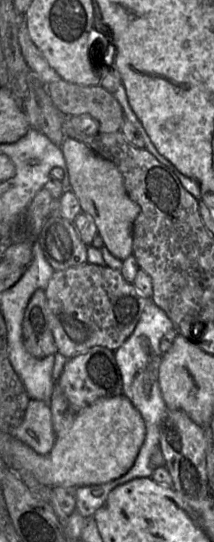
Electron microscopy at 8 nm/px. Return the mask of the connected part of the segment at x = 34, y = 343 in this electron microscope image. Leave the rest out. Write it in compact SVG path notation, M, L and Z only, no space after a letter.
M38 289L33 293L25 309L22 339L26 350L36 358L44 358L57 353L44 289Z

